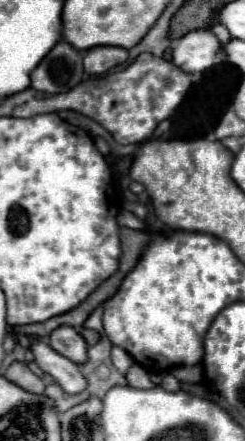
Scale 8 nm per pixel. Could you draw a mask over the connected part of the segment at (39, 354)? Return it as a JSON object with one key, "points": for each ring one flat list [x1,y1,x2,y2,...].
{"points":[[32,340,30,350,34,354,36,364,50,376,54,376,54,380,68,392,68,394,78,394,86,388,86,378,82,376,82,372,78,370,78,364,70,362,68,358,64,358,62,354,58,354,56,350,52,350,46,342,40,340]]}

